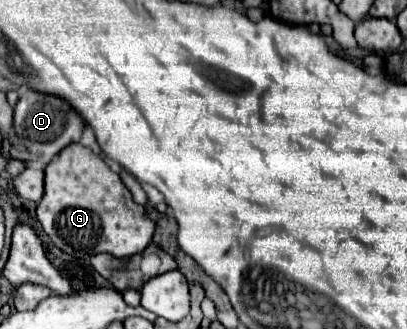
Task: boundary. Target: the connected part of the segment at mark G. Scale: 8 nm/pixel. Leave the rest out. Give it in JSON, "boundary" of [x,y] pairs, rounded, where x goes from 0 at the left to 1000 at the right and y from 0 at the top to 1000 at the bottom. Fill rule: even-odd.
{"boundary":[[[199,438],[160,444],[111,511],[111,596],[91,626],[91,663],[125,736],[170,778],[233,778],[263,766],[287,784],[312,784],[351,766],[381,705],[381,675],[361,657],[361,638],[351,626],[327,626],[322,584],[307,571],[292,529],[278,523],[243,468],[229,468],[224,450],[209,450]]]}

